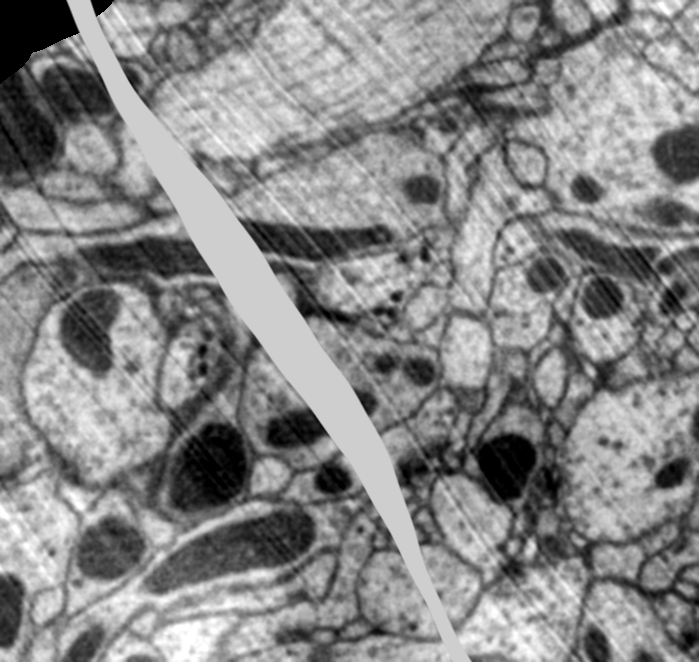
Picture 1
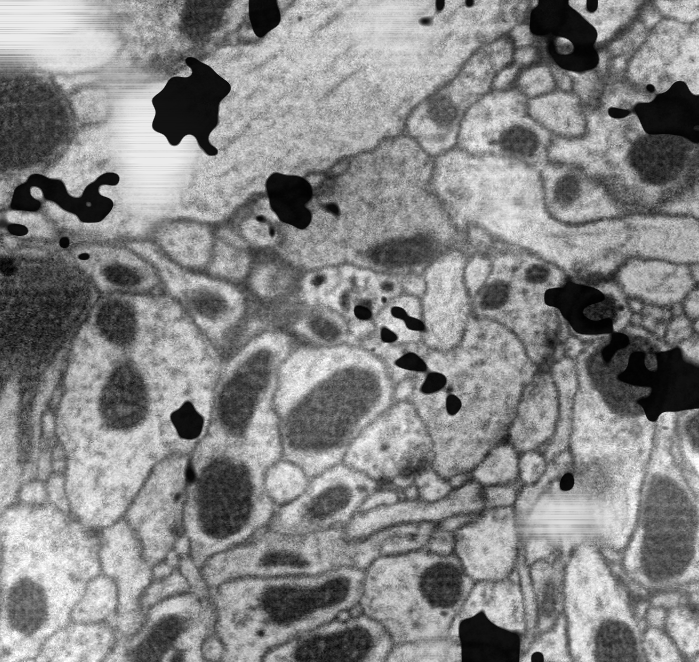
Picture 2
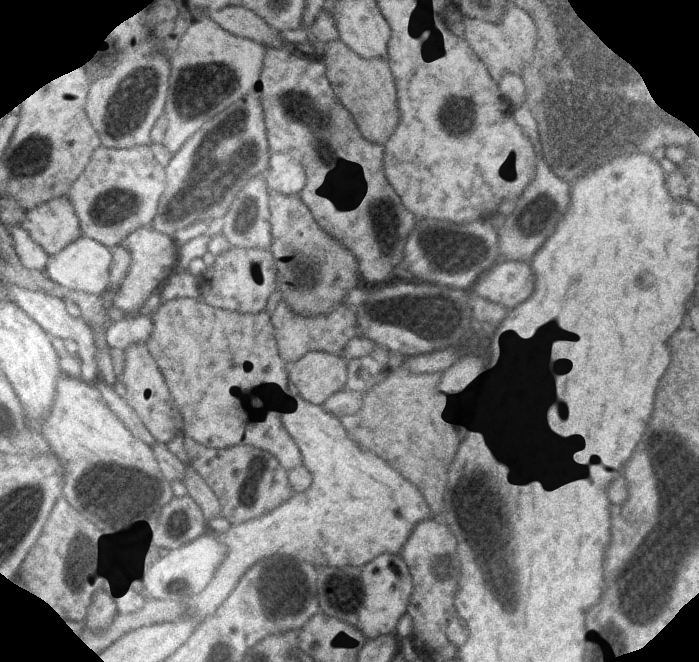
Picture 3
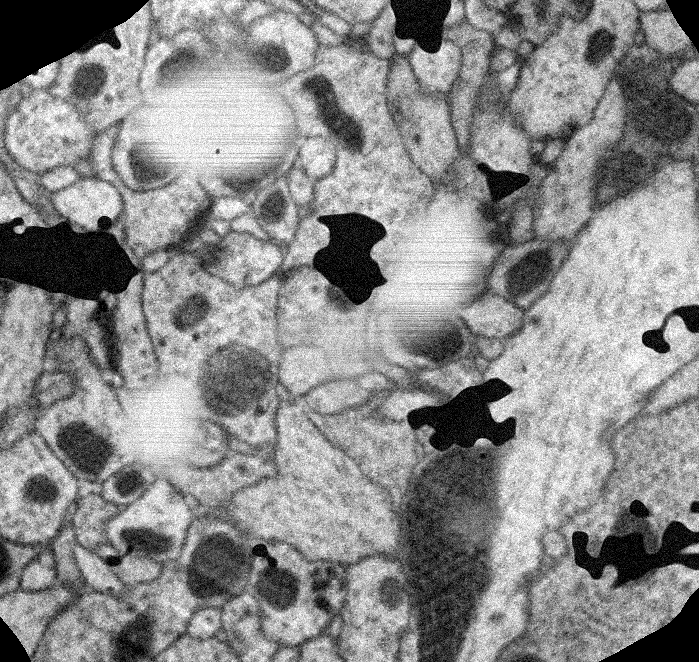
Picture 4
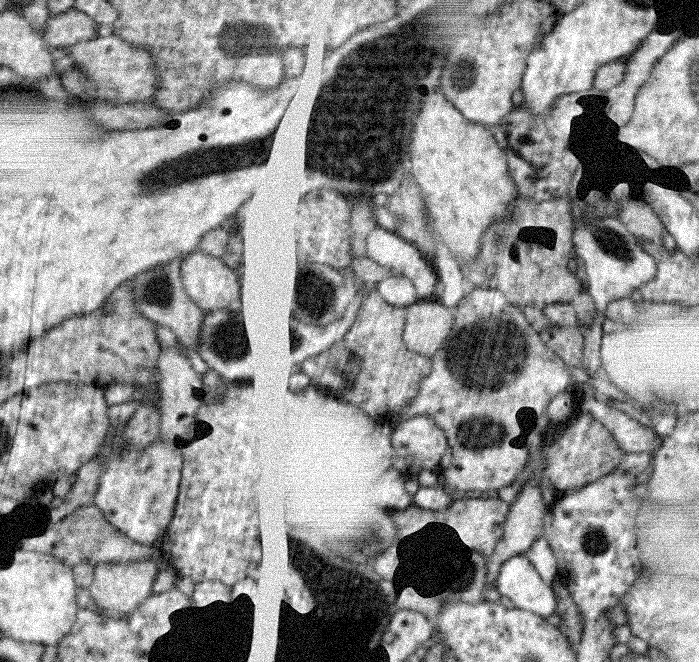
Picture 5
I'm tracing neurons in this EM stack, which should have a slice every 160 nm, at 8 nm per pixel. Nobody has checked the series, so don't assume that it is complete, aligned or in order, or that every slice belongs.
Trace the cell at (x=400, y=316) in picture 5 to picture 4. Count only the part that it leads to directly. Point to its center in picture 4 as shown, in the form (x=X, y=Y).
(x=314, y=307)

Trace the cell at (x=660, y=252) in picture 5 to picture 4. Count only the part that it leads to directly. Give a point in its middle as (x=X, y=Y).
(x=92, y=514)

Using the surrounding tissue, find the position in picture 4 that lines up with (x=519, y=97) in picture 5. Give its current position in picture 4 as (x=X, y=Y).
(x=333, y=614)

